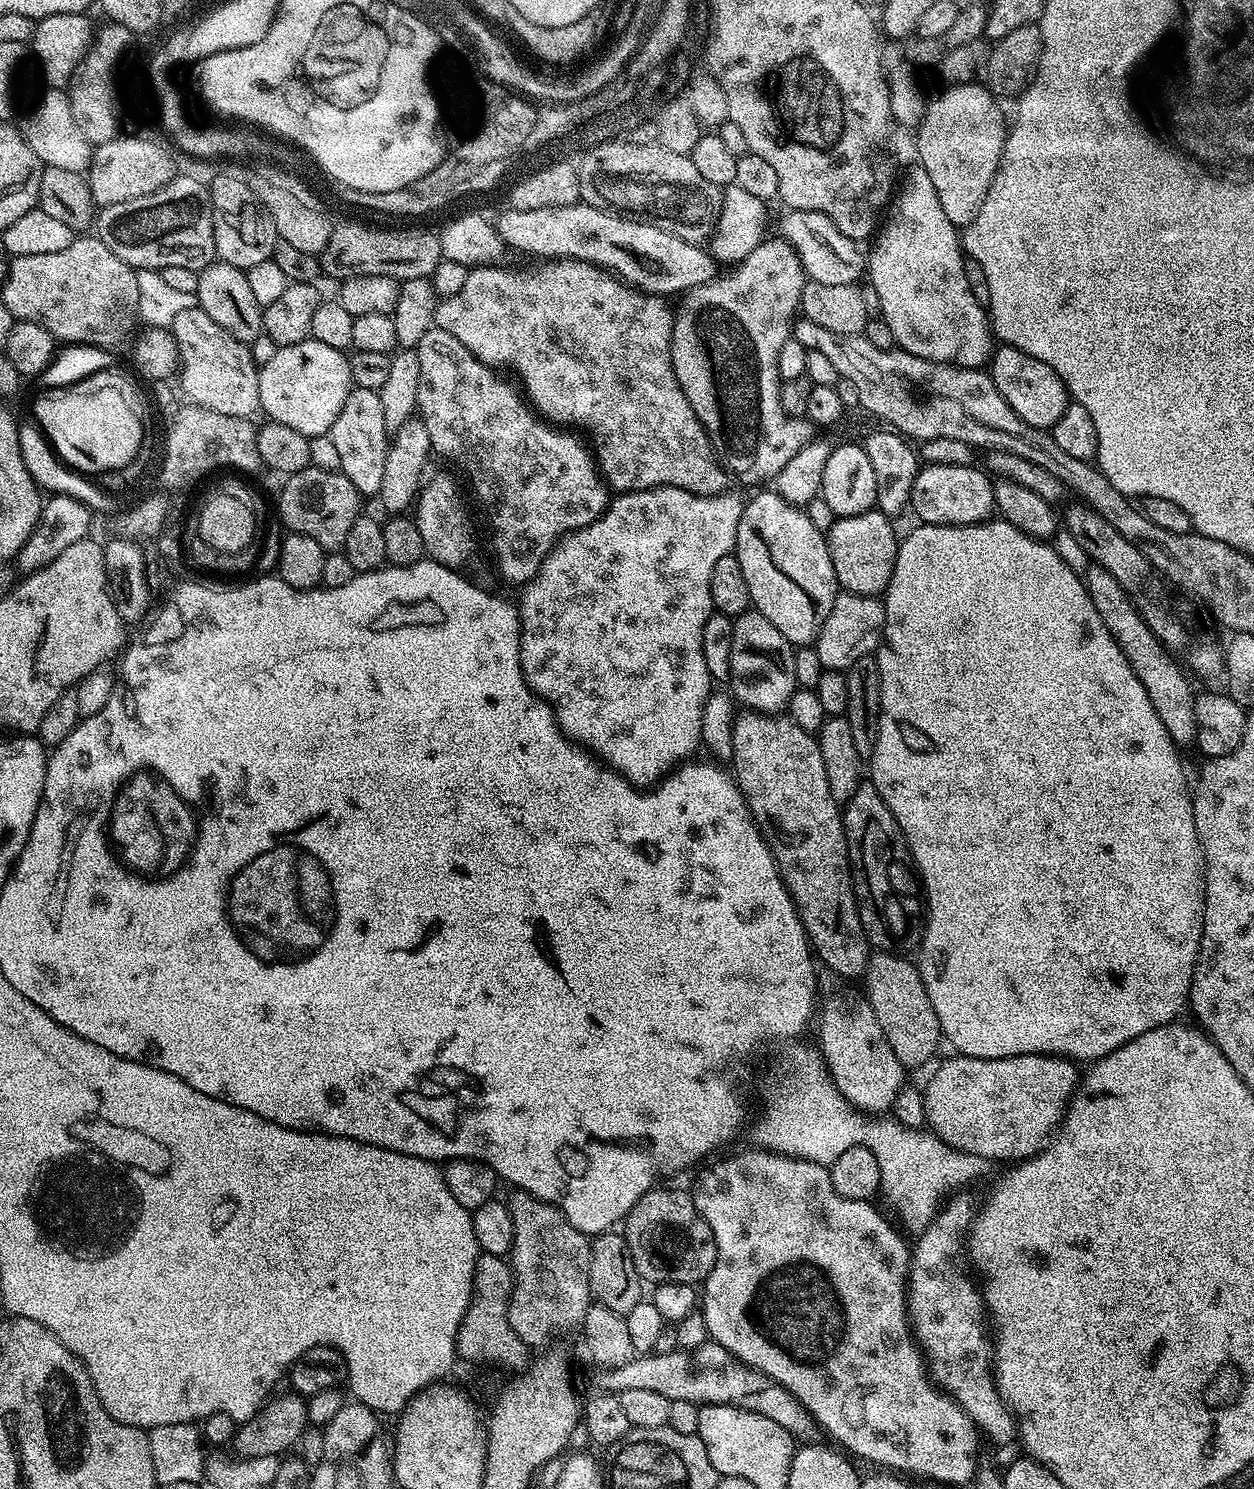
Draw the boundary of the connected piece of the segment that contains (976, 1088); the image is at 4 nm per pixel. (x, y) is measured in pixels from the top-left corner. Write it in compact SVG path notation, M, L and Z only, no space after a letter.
M952 1054L949 1060L944 1060L937 1066L936 1073L928 1080L928 1089L923 1089L927 1127L945 1144L949 1144L951 1148L957 1148L959 1152L969 1152L993 1162L999 1162L999 1160L1012 1160L1011 1162L1029 1160L1037 1152L1045 1151L1046 1145L1053 1139L1057 1129L1061 1127L1064 1113L1067 1112L1069 1104L1072 1103L1072 1097L1078 1088L1078 1072L1076 1076L1075 1067L1077 1068L1077 1065L1071 1059L1047 1054L1043 1056L1011 1056L1010 1058L998 1058L997 1060Z

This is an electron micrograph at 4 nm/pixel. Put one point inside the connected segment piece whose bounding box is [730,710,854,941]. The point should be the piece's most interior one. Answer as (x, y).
(778, 766)

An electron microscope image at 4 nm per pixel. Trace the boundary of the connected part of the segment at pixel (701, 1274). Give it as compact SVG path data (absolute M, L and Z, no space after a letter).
M657 1186L638 1198L622 1221L622 1235L628 1244L634 1270L641 1281L648 1283L649 1280L652 1286L666 1282L699 1285L710 1274L716 1261L714 1234L706 1218L698 1214L687 1191Z

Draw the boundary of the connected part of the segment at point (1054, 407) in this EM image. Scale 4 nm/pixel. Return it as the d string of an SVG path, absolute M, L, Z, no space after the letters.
M1000 344L993 351L990 357L990 375L994 386L998 388L998 394L1002 394L1010 410L1014 410L1014 414L1032 428L1051 430L1070 402L1068 389L1058 374L1046 366L1046 362L1038 362L1038 358L1030 358L1030 354L1009 344Z

